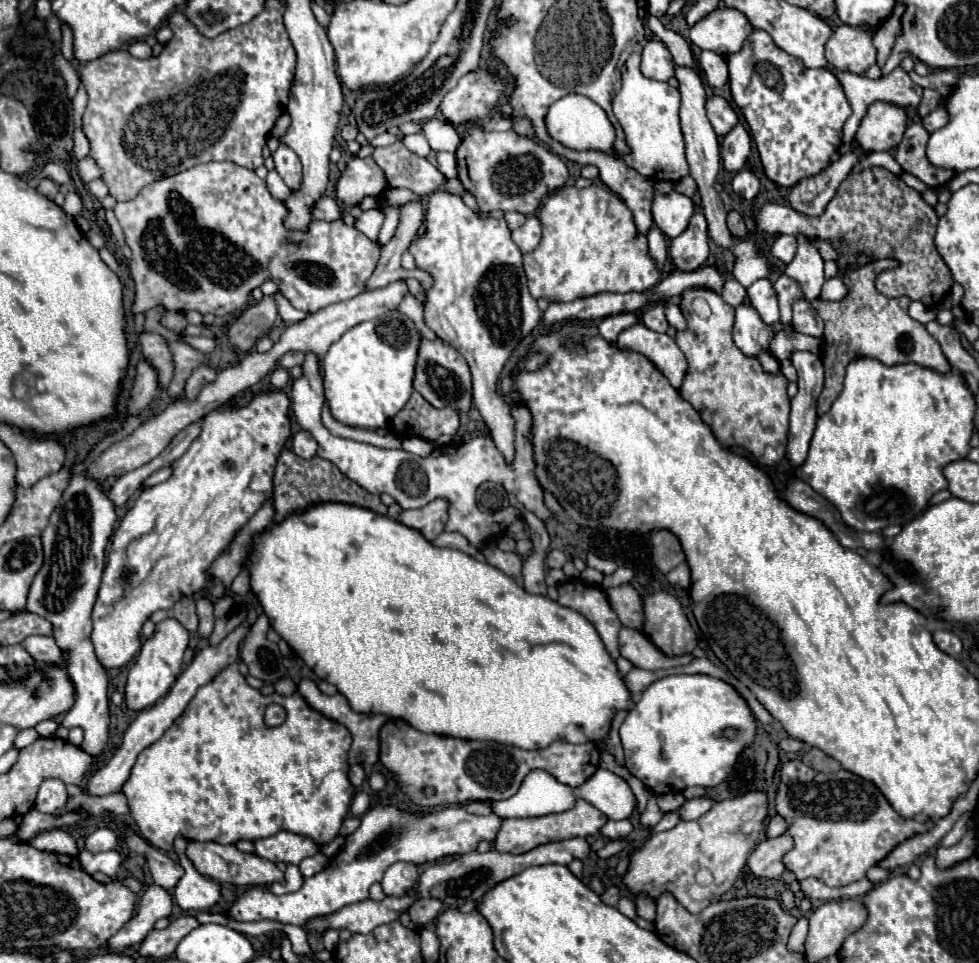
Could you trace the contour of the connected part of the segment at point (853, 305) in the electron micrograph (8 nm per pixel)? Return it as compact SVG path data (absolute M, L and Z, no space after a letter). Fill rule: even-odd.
M872 261L868 265L862 265L858 269L848 269L842 273L842 281L848 289L848 295L842 301L824 301L814 299L812 307L824 321L824 353L822 363L826 371L826 383L822 389L822 395L818 399L818 415L828 411L836 395L842 391L844 383L844 371L846 365L856 357L872 357L878 359L884 365L896 365L896 363L918 363L924 367L932 367L936 371L950 371L950 363L940 351L940 345L936 339L926 331L926 327L918 321L914 321L904 301L910 301L908 297L900 299L888 299L880 295L874 287L874 279L880 271L892 267L890 263Z

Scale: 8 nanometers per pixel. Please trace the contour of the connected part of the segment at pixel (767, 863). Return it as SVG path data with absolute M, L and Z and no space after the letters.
M780 835L776 839L764 839L748 857L746 871L744 871L744 883L750 883L754 877L770 877L780 883L782 873L786 867L782 865L782 855L792 849L790 835Z

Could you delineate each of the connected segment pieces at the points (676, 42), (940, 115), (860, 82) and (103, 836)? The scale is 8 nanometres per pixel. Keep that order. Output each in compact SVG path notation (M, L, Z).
M648 17L648 27L650 27L652 33L668 47L668 51L672 53L672 57L674 57L674 61L676 61L678 65L686 65L686 67L696 69L696 63L694 63L694 59L692 59L690 47L688 47L688 43L686 43L678 33L666 29L666 27L660 23L658 17Z
M938 107L938 109L934 109L932 113L928 113L924 119L922 119L920 115L914 115L914 121L916 121L916 123L924 123L924 129L926 129L928 133L932 133L932 131L944 127L944 123L948 123L948 113L944 111L944 107Z
M896 67L890 75L880 77L880 79L868 79L866 75L857 75L848 71L838 71L838 69L832 69L832 73L838 77L844 93L846 93L846 97L848 97L848 103L850 103L850 107L852 107L852 115L850 115L850 119L848 119L846 125L844 125L844 137L842 137L842 145L840 145L840 149L838 149L840 155L856 153L856 149L852 147L854 133L856 133L862 117L866 115L866 111L868 111L868 107L870 107L872 103L884 101L884 103L892 103L892 105L896 105L896 107L916 109L918 103L920 103L920 97L922 97L922 87L918 87L918 85L908 77L908 73L902 71L902 67Z
M96 829L86 839L86 845L84 847L88 851L92 851L92 853L96 853L96 851L110 851L110 849L114 849L116 841L118 841L118 837L116 837L114 831L110 831L110 829Z

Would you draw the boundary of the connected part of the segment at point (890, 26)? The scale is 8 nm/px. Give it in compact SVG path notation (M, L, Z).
M898 3L892 11L892 15L876 29L874 33L874 47L878 49L878 65L884 67L884 63L888 61L892 47L896 43L896 39L902 35L902 15L906 11L904 3Z

